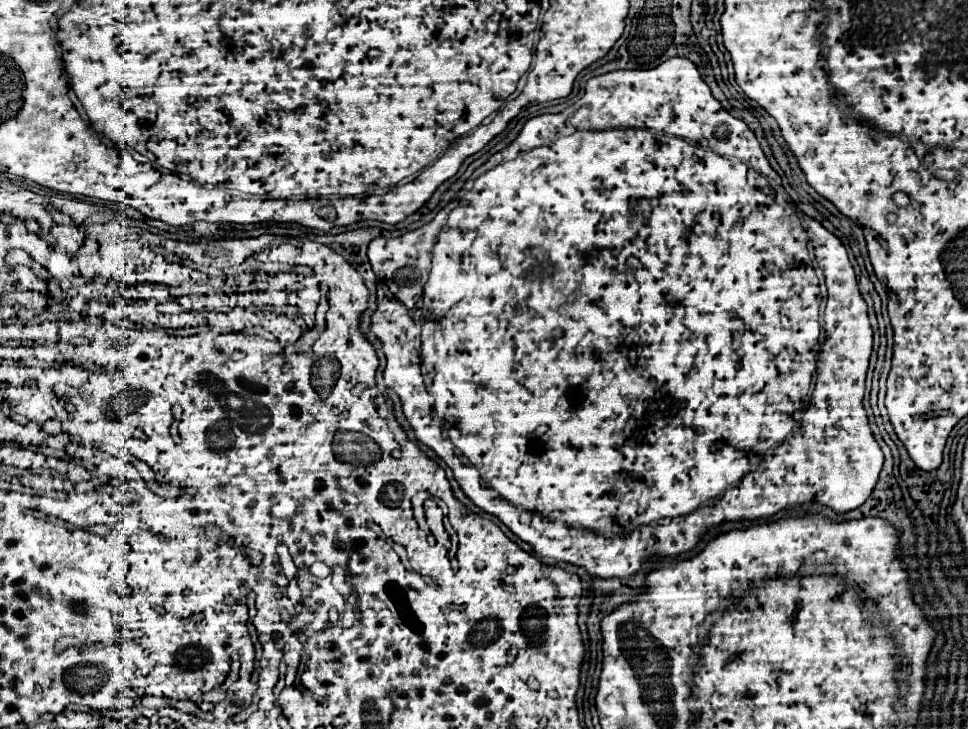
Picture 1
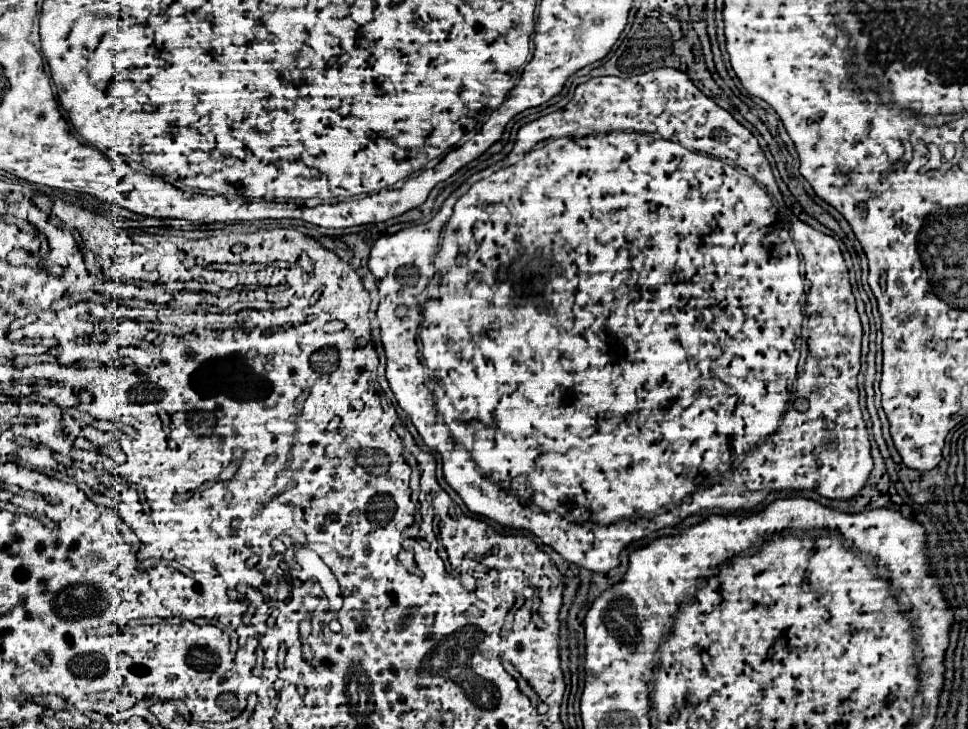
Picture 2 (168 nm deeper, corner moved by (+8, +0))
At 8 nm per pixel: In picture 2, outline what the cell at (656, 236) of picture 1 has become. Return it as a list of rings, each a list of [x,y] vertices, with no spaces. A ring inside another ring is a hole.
[[[662,67],[662,69],[654,69],[654,71],[648,71],[648,73],[644,73],[644,75],[638,75],[638,77],[630,77],[630,79],[620,79],[620,77],[594,77],[594,79],[590,79],[590,81],[586,81],[586,83],[582,83],[582,85],[578,85],[578,87],[576,87],[576,93],[574,93],[574,97],[572,97],[572,101],[570,101],[570,103],[568,103],[568,105],[566,105],[566,107],[564,107],[564,109],[560,109],[560,111],[554,111],[554,113],[550,113],[550,115],[544,115],[544,117],[540,117],[540,119],[536,119],[536,121],[530,121],[530,123],[526,123],[526,125],[524,125],[524,127],[522,127],[522,129],[520,129],[520,131],[518,131],[518,139],[516,139],[516,145],[514,145],[514,149],[512,149],[512,153],[510,153],[510,155],[508,155],[508,157],[506,157],[506,159],[504,159],[504,161],[500,161],[500,163],[496,163],[496,165],[494,165],[494,167],[496,167],[496,169],[500,169],[500,167],[506,167],[506,169],[500,169],[500,171],[496,171],[496,173],[492,173],[492,175],[490,175],[490,177],[488,177],[488,179],[482,179],[482,181],[478,181],[478,183],[474,183],[474,185],[472,185],[472,187],[470,187],[470,191],[468,191],[468,193],[466,193],[466,195],[462,195],[462,197],[460,197],[460,199],[458,199],[458,201],[456,201],[456,205],[454,205],[454,201],[452,201],[452,199],[450,199],[450,201],[446,201],[446,203],[444,203],[444,207],[442,207],[442,209],[440,209],[440,211],[438,211],[438,213],[436,213],[436,217],[434,217],[434,219],[432,219],[432,221],[428,221],[428,223],[424,223],[424,225],[414,225],[414,227],[406,227],[406,229],[402,229],[402,231],[398,231],[398,233],[394,233],[394,235],[388,235],[388,237],[380,237],[380,239],[378,239],[378,241],[376,241],[376,243],[374,243],[374,247],[372,247],[372,251],[370,251],[370,261],[368,261],[368,265],[370,265],[370,271],[372,271],[372,273],[374,273],[374,277],[376,277],[376,281],[378,281],[378,291],[380,291],[380,305],[378,305],[378,319],[380,319],[380,329],[382,329],[382,341],[384,341],[384,351],[386,351],[386,359],[388,359],[388,363],[386,363],[386,379],[388,379],[388,383],[390,383],[390,387],[392,387],[392,391],[394,391],[394,395],[396,395],[396,399],[398,399],[398,405],[400,405],[400,407],[402,407],[402,409],[404,409],[404,411],[406,411],[406,413],[408,413],[408,415],[410,415],[410,419],[412,419],[412,423],[414,423],[414,427],[416,427],[416,429],[418,429],[418,433],[420,433],[420,435],[422,435],[422,439],[424,439],[424,443],[426,443],[426,445],[428,445],[428,447],[430,447],[430,449],[434,449],[434,451],[438,451],[438,453],[440,453],[440,455],[442,455],[442,463],[444,463],[444,477],[446,477],[446,483],[448,483],[448,485],[450,485],[450,487],[452,487],[452,489],[454,489],[454,491],[456,491],[456,493],[458,493],[458,495],[460,495],[460,497],[462,497],[462,501],[464,501],[464,503],[466,503],[466,507],[468,507],[468,509],[470,509],[470,511],[472,511],[472,513],[478,513],[478,515],[484,515],[484,517],[490,517],[490,519],[492,519],[492,521],[498,521],[498,523],[500,523],[500,525],[504,525],[504,527],[514,527],[514,529],[524,529],[524,531],[530,531],[530,533],[534,533],[534,535],[536,535],[536,537],[540,537],[540,539],[542,539],[542,543],[544,543],[544,545],[550,545],[550,547],[552,547],[552,549],[554,549],[554,551],[558,551],[558,553],[560,553],[560,555],[562,555],[562,557],[564,557],[564,559],[566,559],[566,561],[570,561],[570,563],[574,563],[574,565],[578,565],[578,567],[584,567],[584,569],[590,569],[590,571],[610,571],[610,569],[614,569],[614,567],[618,567],[618,563],[620,563],[620,561],[618,561],[618,555],[620,555],[620,551],[622,551],[622,549],[624,549],[624,547],[626,547],[626,545],[630,545],[630,543],[632,543],[632,541],[638,541],[638,539],[642,539],[642,537],[644,537],[644,535],[648,535],[648,533],[652,533],[652,531],[658,531],[658,529],[664,529],[664,527],[674,527],[674,525],[678,525],[678,523],[680,523],[680,521],[682,521],[682,519],[686,519],[686,517],[688,517],[688,515],[692,515],[692,513],[696,513],[696,511],[702,511],[702,509],[714,509],[714,507],[718,507],[718,509],[728,509],[728,511],[730,511],[730,509],[742,509],[742,507],[754,507],[754,505],[758,505],[758,503],[762,503],[762,501],[764,501],[764,497],[766,497],[766,495],[768,495],[768,493],[772,493],[772,491],[806,491],[806,489],[810,489],[810,491],[816,491],[816,493],[820,493],[820,495],[824,495],[824,497],[828,497],[828,499],[850,499],[850,497],[854,497],[854,495],[856,495],[856,493],[858,493],[858,491],[860,491],[860,489],[862,489],[862,487],[864,487],[864,485],[866,485],[866,479],[868,479],[868,475],[870,475],[870,473],[871,473],[871,471],[872,471],[872,456],[871,456],[871,444],[870,444],[870,439],[868,439],[868,433],[866,433],[866,425],[864,425],[864,419],[862,419],[862,413],[860,413],[860,405],[859,405],[859,391],[858,391],[858,385],[856,385],[856,377],[858,377],[858,374],[859,374],[859,372],[860,372],[860,339],[862,339],[862,323],[860,323],[860,317],[858,317],[858,311],[856,311],[856,303],[854,303],[854,295],[852,295],[852,289],[850,289],[850,281],[848,281],[848,269],[846,269],[846,263],[844,263],[844,259],[842,259],[842,253],[840,253],[840,247],[838,247],[838,243],[836,243],[836,239],[834,239],[834,237],[828,237],[828,235],[820,235],[820,237],[824,237],[824,247],[816,247],[816,249],[800,249],[800,253],[802,253],[802,257],[804,257],[804,267],[806,267],[806,279],[808,279],[808,281],[810,281],[810,291],[808,291],[808,295],[804,295],[804,281],[802,281],[802,277],[800,277],[800,259],[798,259],[798,251],[796,251],[796,247],[794,247],[794,241],[792,241],[792,239],[790,239],[790,225],[788,225],[788,221],[786,221],[786,217],[784,217],[784,215],[782,215],[782,213],[780,213],[780,209],[778,209],[778,207],[776,207],[776,205],[774,205],[774,201],[772,201],[772,197],[770,197],[770,195],[768,195],[768,193],[766,193],[766,189],[762,189],[762,185],[764,185],[764,187],[778,187],[778,185],[776,185],[776,179],[774,179],[774,175],[772,175],[772,169],[770,169],[770,163],[768,163],[768,159],[766,159],[766,157],[764,157],[764,153],[762,153],[762,149],[760,149],[760,145],[758,145],[758,139],[756,139],[756,137],[754,137],[754,135],[752,135],[752,133],[750,133],[750,131],[748,131],[748,129],[746,129],[746,127],[744,127],[744,125],[740,125],[740,123],[738,123],[738,121],[736,121],[736,119],[734,119],[734,117],[732,117],[732,115],[730,115],[730,113],[728,113],[728,111],[726,111],[726,109],[722,109],[722,107],[718,107],[718,105],[716,105],[716,103],[714,103],[714,101],[712,101],[712,99],[710,99],[710,97],[706,97],[706,95],[704,95],[704,93],[702,93],[702,91],[700,91],[700,89],[698,89],[698,87],[696,87],[696,85],[694,85],[694,83],[692,83],[692,81],[690,81],[690,79],[688,79],[688,75],[686,75],[686,73],[682,73],[682,71],[676,71],[676,69],[668,69],[668,67]],[[616,130],[618,130],[618,131],[616,131]],[[628,131],[632,131],[632,133],[628,133]],[[634,131],[644,131],[644,133],[646,133],[646,135],[644,135],[644,133],[634,133]],[[578,133],[579,133],[579,134],[580,134],[580,135],[574,135],[574,134],[578,134]],[[584,133],[585,133],[585,134],[592,134],[592,135],[584,135]],[[648,133],[656,133],[656,135],[648,135]],[[564,135],[566,135],[566,137],[564,137]],[[558,137],[560,137],[560,139],[558,139]],[[660,137],[662,137],[662,139],[660,139]],[[548,139],[554,139],[554,141],[552,141],[552,143],[546,143],[546,145],[544,145],[544,147],[540,147],[540,149],[534,149],[534,147],[536,147],[536,145],[540,145],[540,143],[542,143],[542,141],[548,141]],[[666,139],[672,139],[672,141],[666,141]],[[680,145],[682,145],[682,147],[680,147]],[[686,147],[688,147],[688,149],[690,149],[690,151],[688,151],[688,149],[686,149]],[[528,151],[530,151],[530,153],[528,153]],[[696,151],[700,151],[700,153],[706,153],[706,155],[700,155],[700,153],[696,153]],[[526,153],[528,153],[528,155],[526,155]],[[522,157],[524,157],[524,159],[522,159]],[[712,157],[716,157],[716,159],[712,159]],[[520,159],[522,159],[522,161],[520,161]],[[518,161],[520,161],[520,163],[518,163]],[[514,163],[516,163],[516,165],[514,165]],[[508,165],[510,165],[510,167],[508,167]],[[740,167],[742,167],[742,169],[740,169]],[[744,169],[746,169],[746,171],[744,171]],[[452,205],[454,205],[454,213],[452,213]],[[450,215],[452,215],[452,217],[450,217]],[[448,219],[450,219],[450,221],[448,221]],[[446,221],[448,221],[448,225],[446,225]],[[444,225],[446,225],[446,227],[444,227]],[[442,227],[444,227],[444,239],[442,239],[442,249],[440,249],[440,231],[442,231]],[[438,251],[440,251],[440,253],[438,253]],[[436,255],[438,255],[438,257],[436,257]],[[434,257],[436,257],[436,261],[434,261]],[[434,265],[436,265],[436,275],[434,275]],[[432,275],[434,275],[434,277],[432,277]],[[430,279],[432,279],[432,281],[430,281]],[[428,283],[430,283],[430,285],[428,285]],[[426,285],[428,285],[428,301],[426,301],[426,305],[424,305],[424,313],[422,313],[422,311],[420,311],[420,301],[418,301],[418,295],[420,295],[420,293],[422,293],[422,291],[424,291],[424,287],[426,287]],[[804,297],[806,297],[806,305],[804,305]],[[400,305],[404,305],[404,307],[406,307],[406,309],[408,309],[408,311],[406,311],[406,315],[404,315],[404,317],[398,317],[398,315],[396,315],[396,307],[400,307]],[[802,307],[804,307],[804,315],[802,315]],[[422,317],[424,317],[424,321],[422,321]],[[804,317],[805,317],[805,318],[804,318]],[[802,319],[804,319],[804,320],[803,320],[803,323],[802,323]],[[420,323],[422,323],[422,329],[420,329],[420,341],[422,341],[422,357],[424,357],[424,359],[422,359],[422,357],[420,357],[420,351],[418,351],[418,327],[420,327]],[[800,323],[802,323],[802,325],[800,325]],[[800,327],[802,327],[802,330],[801,330],[801,337],[800,337]],[[798,357],[800,357],[800,358],[799,358],[799,359],[798,359]],[[408,359],[420,359],[420,363],[416,363],[416,367],[408,367]],[[424,361],[426,361],[426,363],[424,363]],[[798,361],[799,361],[799,363],[798,363]],[[796,363],[798,363],[798,365],[796,365]],[[426,365],[428,365],[428,367],[426,367]],[[400,371],[412,371],[412,375],[400,375]],[[798,371],[799,371],[799,373],[798,373]],[[404,377],[406,377],[406,379],[404,379]],[[850,385],[852,385],[852,387],[850,387]],[[800,405],[804,405],[804,409],[802,409],[802,411],[800,411]],[[784,451],[786,451],[786,453],[788,453],[788,455],[786,455],[786,453],[784,453]],[[790,451],[798,451],[798,455],[790,455]],[[800,451],[802,451],[802,455],[800,455]],[[714,477],[716,477],[716,483],[714,483]]]

